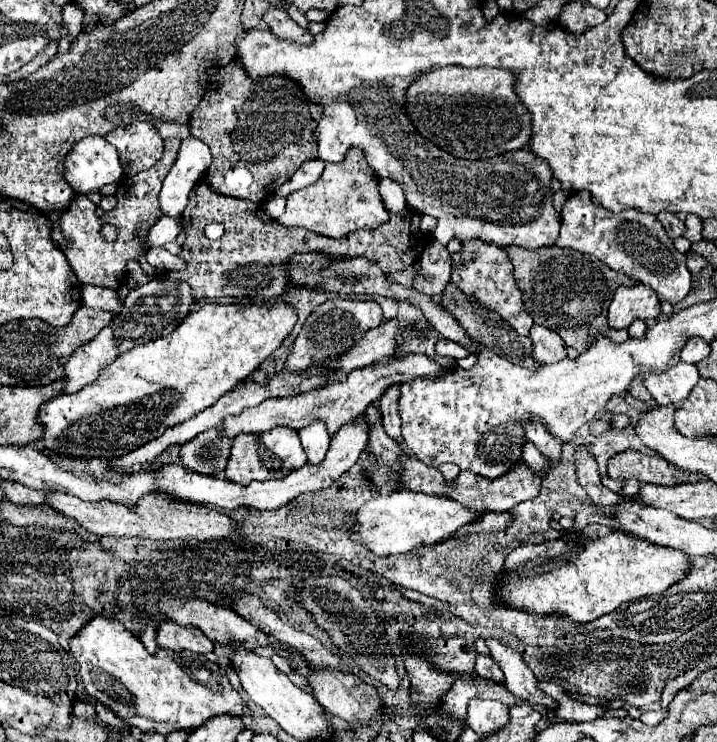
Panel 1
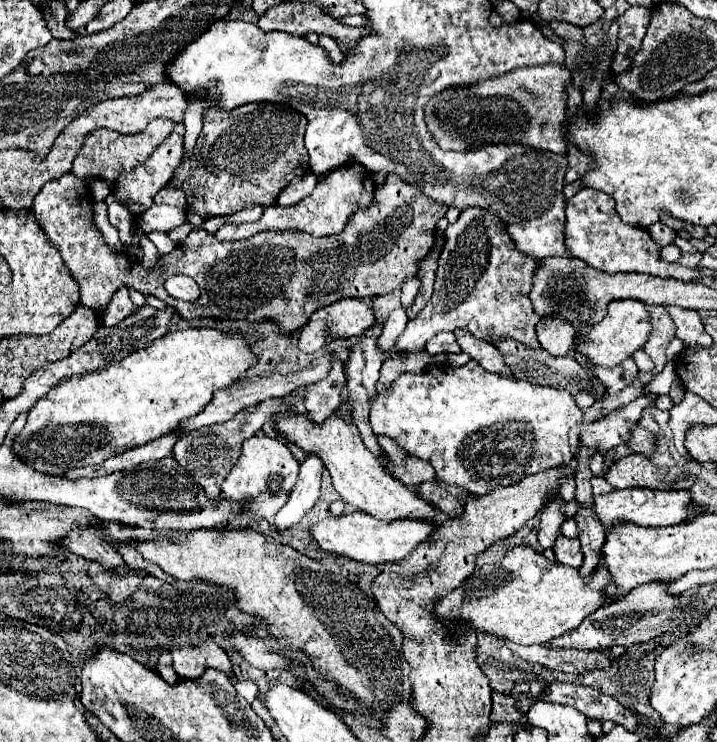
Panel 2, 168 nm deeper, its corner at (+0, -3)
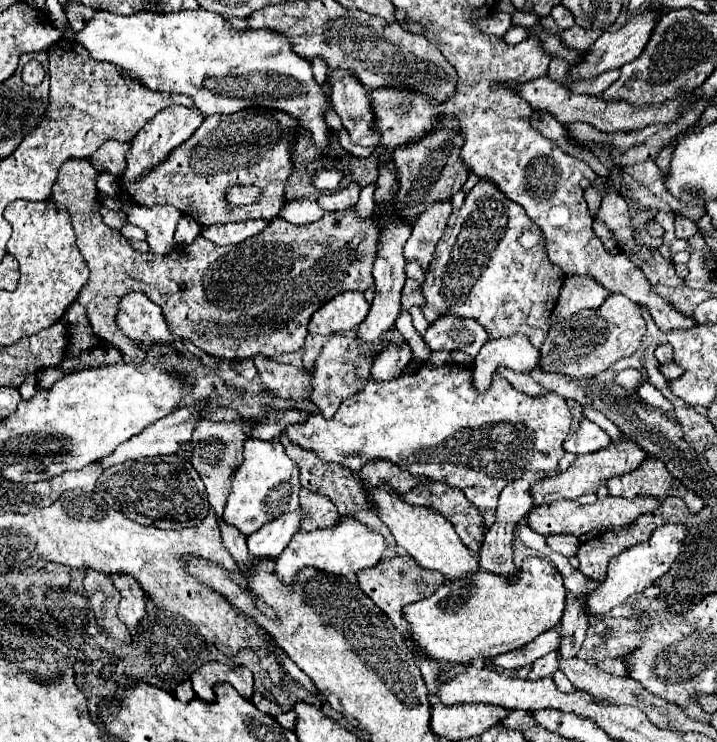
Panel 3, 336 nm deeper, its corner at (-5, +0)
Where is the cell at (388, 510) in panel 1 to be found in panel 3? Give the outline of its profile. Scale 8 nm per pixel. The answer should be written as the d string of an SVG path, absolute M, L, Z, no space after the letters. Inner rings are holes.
M349 516L331 528L317 528L313 532L301 532L301 530L295 532L289 546L285 548L285 552L277 558L275 572L277 572L279 580L285 584L293 584L297 570L301 570L303 566L315 566L315 568L331 572L331 574L347 576L347 574L357 574L359 570L377 566L381 562L385 550L387 550L387 540L383 534L371 530L357 518Z

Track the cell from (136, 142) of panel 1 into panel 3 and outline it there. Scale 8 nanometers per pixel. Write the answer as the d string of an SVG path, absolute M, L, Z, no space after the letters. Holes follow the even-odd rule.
M107 140L101 148L97 148L93 152L89 162L93 164L93 168L97 172L109 172L113 176L123 176L127 152L129 152L129 144L127 142Z

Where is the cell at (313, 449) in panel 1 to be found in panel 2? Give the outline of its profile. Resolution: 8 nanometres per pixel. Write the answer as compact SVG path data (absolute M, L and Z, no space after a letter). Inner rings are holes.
M310 453L304 459L304 463L300 465L298 483L296 483L294 491L290 493L288 503L270 521L270 525L276 531L290 529L290 527L298 525L304 519L304 515L316 505L316 501L320 499L320 475L322 475L322 469L324 469L324 465L318 459L318 455Z

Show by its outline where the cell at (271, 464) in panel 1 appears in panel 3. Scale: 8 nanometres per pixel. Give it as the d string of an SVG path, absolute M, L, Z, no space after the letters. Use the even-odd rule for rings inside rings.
M257 438L245 440L243 462L235 470L231 482L231 494L225 506L225 520L239 528L245 536L259 530L265 522L299 508L299 466L287 456L285 446L277 440L265 442Z

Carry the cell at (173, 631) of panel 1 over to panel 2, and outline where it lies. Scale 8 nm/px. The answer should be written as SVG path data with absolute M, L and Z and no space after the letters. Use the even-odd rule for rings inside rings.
M206 641L198 647L184 647L180 651L172 651L172 659L176 673L182 679L200 679L206 669L234 675L234 667L228 653L212 641Z

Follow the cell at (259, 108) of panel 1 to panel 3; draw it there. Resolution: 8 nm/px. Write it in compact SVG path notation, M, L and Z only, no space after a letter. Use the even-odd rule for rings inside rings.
M247 108L237 114L215 114L203 120L203 124L197 128L197 132L161 164L161 168L155 168L153 174L145 176L145 180L139 180L137 184L125 184L125 180L119 180L121 192L129 194L137 204L141 206L155 206L155 204L171 204L179 208L183 214L195 218L201 226L211 224L227 224L227 222L241 222L251 218L267 218L273 220L279 210L285 204L285 186L287 178L293 172L293 158L291 158L291 146L297 138L299 122L281 110L265 110L265 108ZM231 186L257 186L261 188L261 196L255 204L249 206L235 206L227 200L227 190Z

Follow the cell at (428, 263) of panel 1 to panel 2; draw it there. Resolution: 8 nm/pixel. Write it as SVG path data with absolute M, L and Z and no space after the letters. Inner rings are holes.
M416 277L410 279L410 281L406 281L406 283L402 283L402 307L404 309L408 309L414 303L414 297L418 293L418 287L420 287L420 283L418 283Z

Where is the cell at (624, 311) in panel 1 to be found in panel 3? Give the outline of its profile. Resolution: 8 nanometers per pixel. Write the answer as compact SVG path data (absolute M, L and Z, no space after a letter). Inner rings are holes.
M611 294L597 310L577 312L569 320L549 330L545 344L541 346L539 366L547 372L559 372L571 378L597 376L617 360L631 356L639 350L645 336L645 320L641 306L623 294Z

